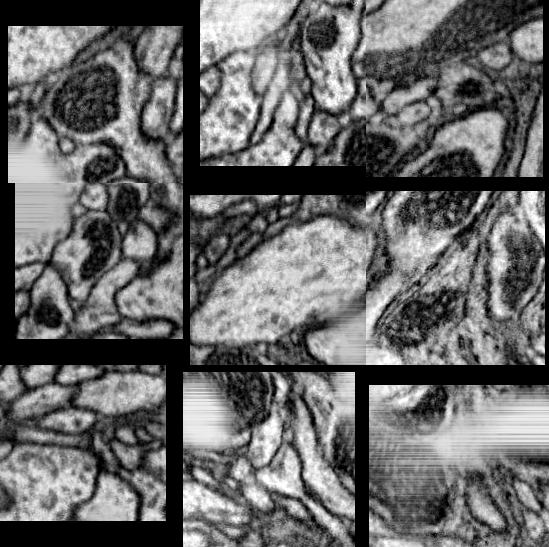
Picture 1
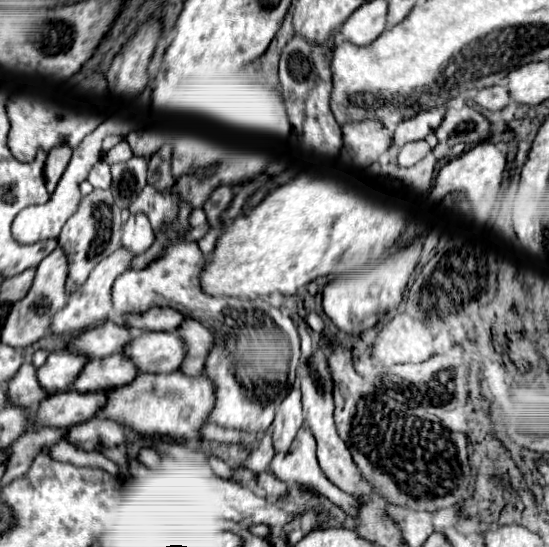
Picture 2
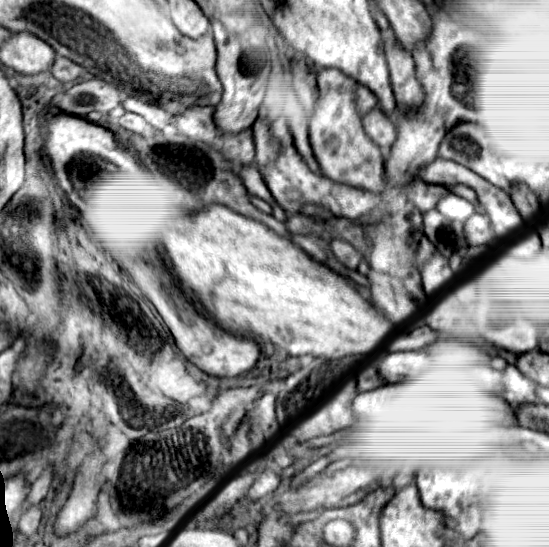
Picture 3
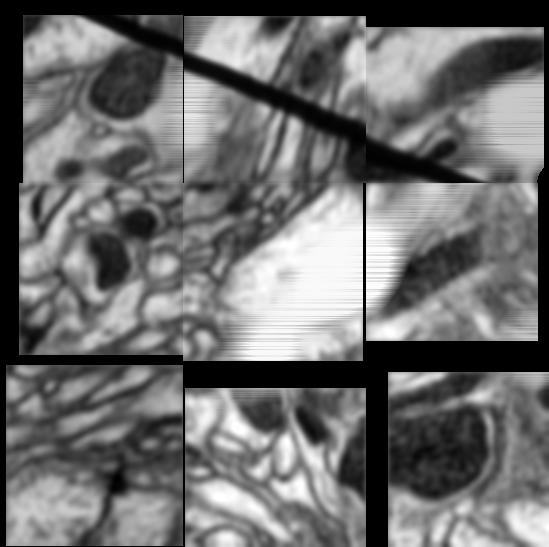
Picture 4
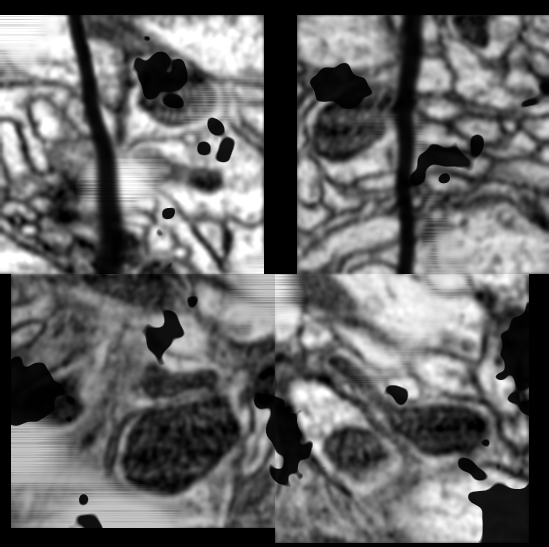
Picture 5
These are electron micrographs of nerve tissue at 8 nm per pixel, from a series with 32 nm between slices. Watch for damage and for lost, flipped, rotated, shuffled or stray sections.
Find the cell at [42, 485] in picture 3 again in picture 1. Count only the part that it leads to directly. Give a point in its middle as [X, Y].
[526, 495]

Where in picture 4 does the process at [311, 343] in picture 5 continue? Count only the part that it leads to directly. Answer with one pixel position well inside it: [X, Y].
[473, 118]

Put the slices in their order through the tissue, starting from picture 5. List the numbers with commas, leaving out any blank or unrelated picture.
5, 4, 2, 1, 3

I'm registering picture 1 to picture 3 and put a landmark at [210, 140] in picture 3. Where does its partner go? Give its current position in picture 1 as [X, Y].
[352, 118]

